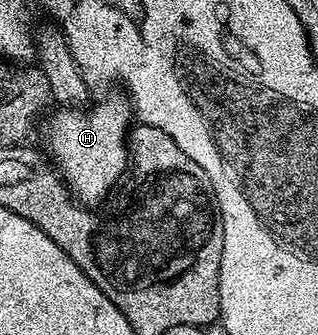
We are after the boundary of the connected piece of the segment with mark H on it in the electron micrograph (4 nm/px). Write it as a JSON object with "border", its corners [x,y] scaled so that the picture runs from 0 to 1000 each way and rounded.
{"border":[[[384,281],[333,287],[311,310],[289,310],[267,328],[239,316],[186,319],[145,382],[145,442],[170,475],[167,499],[204,537],[220,582],[248,609],[308,615],[349,582],[346,558],[399,522],[415,325],[406,296]]]}

